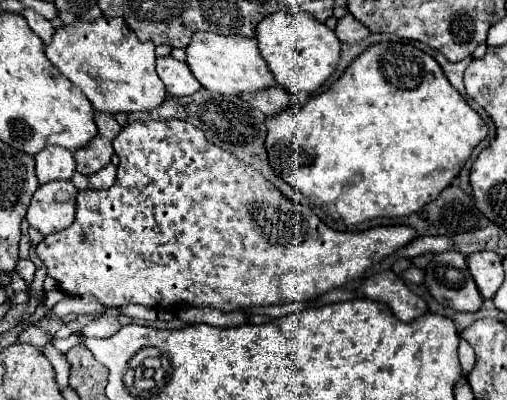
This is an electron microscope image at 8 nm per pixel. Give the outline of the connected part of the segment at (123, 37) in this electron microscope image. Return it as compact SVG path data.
M100 18L96 22L76 22L58 28L52 42L46 46L46 56L100 112L130 114L154 110L166 98L164 82L156 74L154 44L140 42L120 18Z

